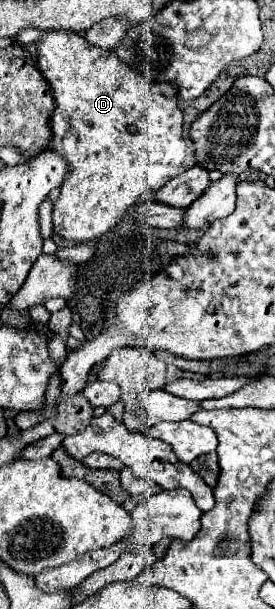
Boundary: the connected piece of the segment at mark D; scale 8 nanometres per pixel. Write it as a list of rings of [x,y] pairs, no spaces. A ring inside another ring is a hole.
[[[51,30],[47,35],[43,35],[39,41],[35,42],[38,50],[37,65],[41,69],[41,73],[45,75],[53,97],[55,97],[55,111],[51,117],[51,131],[53,137],[49,141],[49,149],[57,151],[59,155],[63,155],[69,161],[69,175],[65,177],[65,183],[61,187],[61,195],[59,199],[53,203],[53,227],[55,231],[69,239],[69,241],[91,241],[95,237],[101,237],[103,233],[107,233],[111,227],[115,227],[123,213],[133,207],[149,189],[159,189],[161,185],[165,185],[165,181],[171,181],[177,173],[183,173],[185,169],[189,169],[189,145],[187,141],[181,137],[181,127],[183,127],[183,111],[179,109],[179,101],[177,101],[177,87],[171,83],[159,83],[159,81],[151,81],[149,77],[145,77],[141,71],[129,67],[127,63],[123,63],[113,51],[109,49],[101,49],[91,45],[83,35],[79,35],[75,31],[70,30]]]

